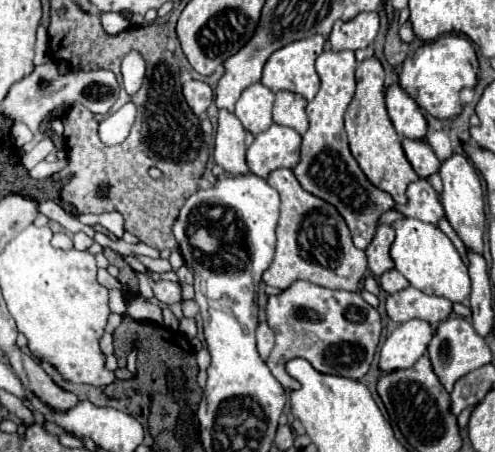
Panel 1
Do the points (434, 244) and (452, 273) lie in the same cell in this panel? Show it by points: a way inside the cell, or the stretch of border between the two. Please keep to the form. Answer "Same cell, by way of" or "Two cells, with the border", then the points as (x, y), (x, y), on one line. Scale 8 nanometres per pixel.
Same cell, by way of (441, 257)

